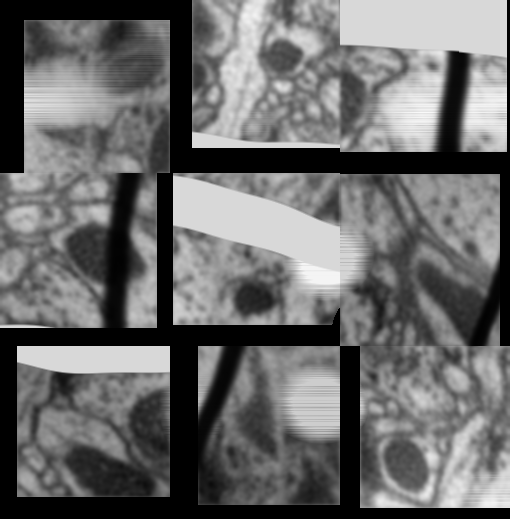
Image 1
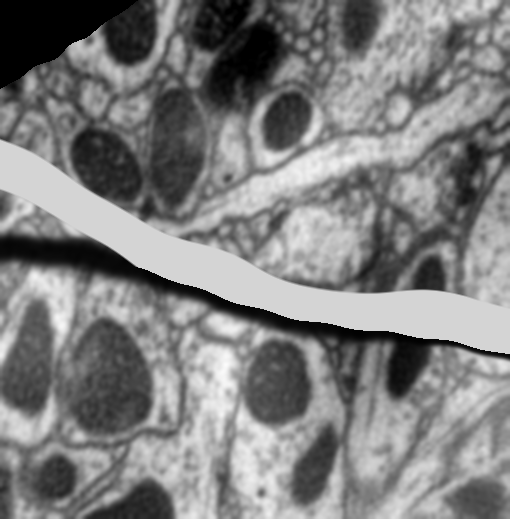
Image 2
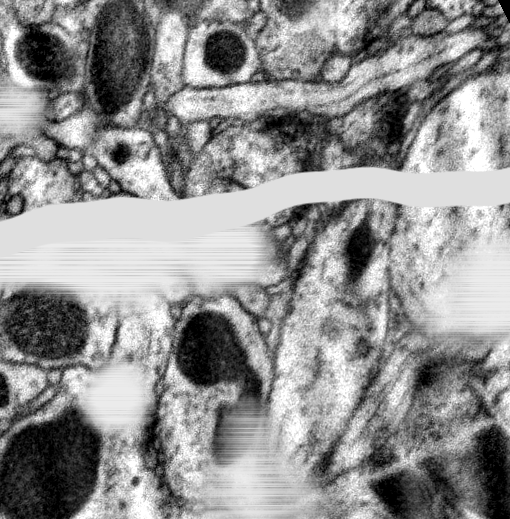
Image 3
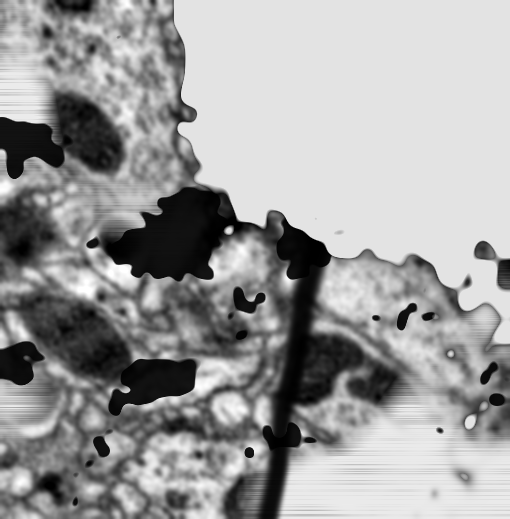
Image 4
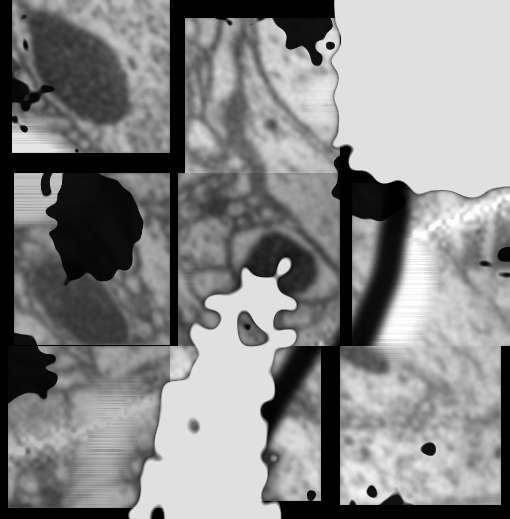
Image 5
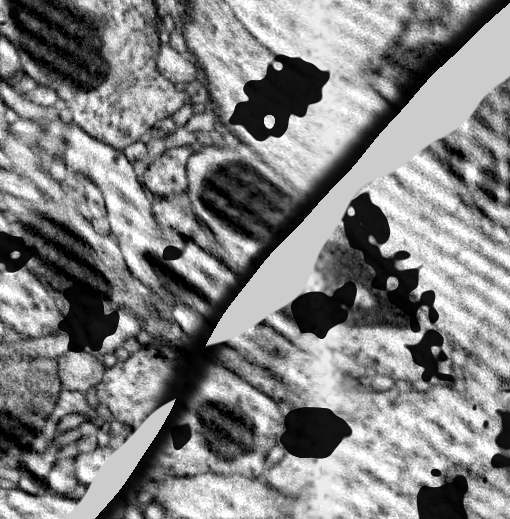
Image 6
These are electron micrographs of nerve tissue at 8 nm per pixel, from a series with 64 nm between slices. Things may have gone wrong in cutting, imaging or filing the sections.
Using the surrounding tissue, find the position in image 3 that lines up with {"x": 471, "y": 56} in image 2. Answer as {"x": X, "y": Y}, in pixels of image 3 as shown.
{"x": 407, "y": 20}

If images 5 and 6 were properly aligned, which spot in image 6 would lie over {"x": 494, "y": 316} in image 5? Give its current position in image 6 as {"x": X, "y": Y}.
{"x": 504, "y": 246}

